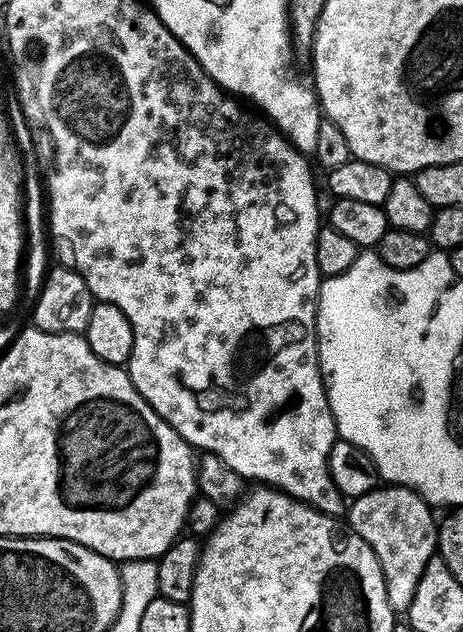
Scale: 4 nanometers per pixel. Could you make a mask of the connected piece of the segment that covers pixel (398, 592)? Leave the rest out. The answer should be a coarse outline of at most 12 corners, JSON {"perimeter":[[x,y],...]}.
{"perimeter":[[379,485],[350,500],[389,605],[407,612],[436,558],[437,518],[418,491]]}

